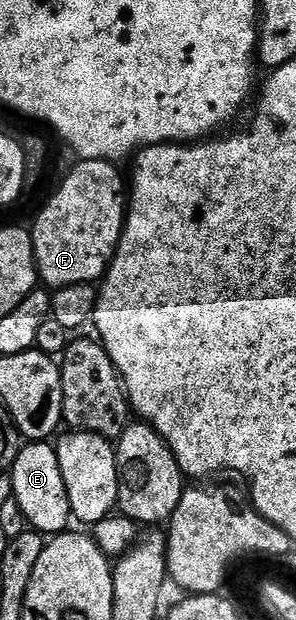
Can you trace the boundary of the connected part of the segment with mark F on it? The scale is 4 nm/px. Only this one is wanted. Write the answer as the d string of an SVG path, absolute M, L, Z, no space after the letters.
M81 160L76 164L80 165L69 171L68 178L57 187L56 194L37 215L36 226L30 229L36 272L39 280L52 289L99 282L108 272L112 256L116 253L116 244L120 242L120 233L124 230L126 181L120 178L117 166L110 161Z

